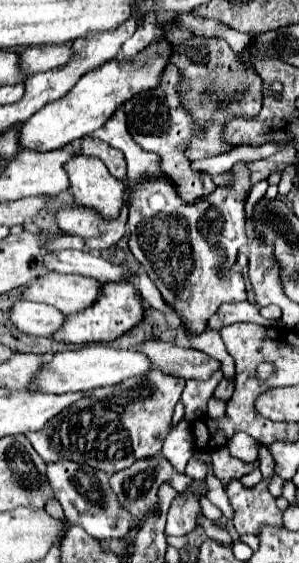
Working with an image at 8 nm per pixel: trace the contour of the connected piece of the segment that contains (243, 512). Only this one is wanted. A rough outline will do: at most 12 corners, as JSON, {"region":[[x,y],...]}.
{"region":[[267,479],[251,489],[235,481],[227,495],[239,535],[283,527]]}

